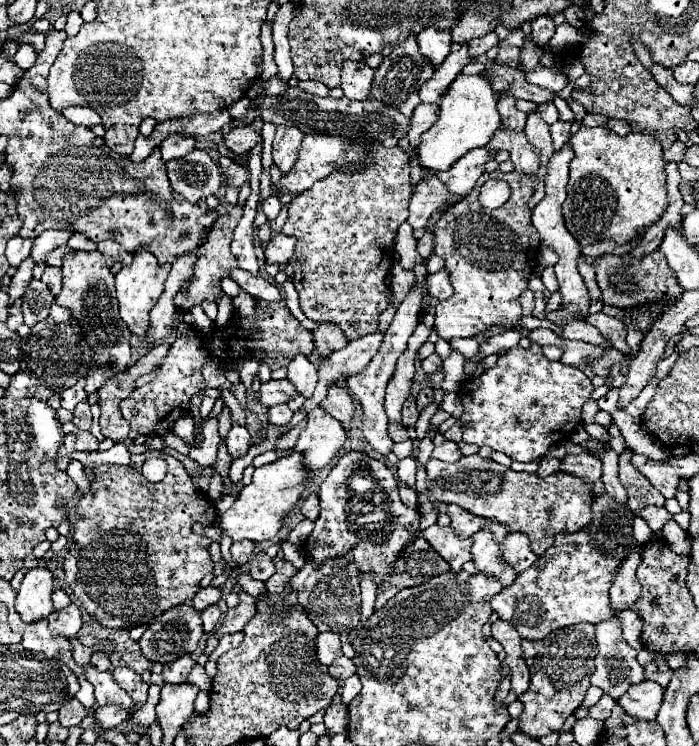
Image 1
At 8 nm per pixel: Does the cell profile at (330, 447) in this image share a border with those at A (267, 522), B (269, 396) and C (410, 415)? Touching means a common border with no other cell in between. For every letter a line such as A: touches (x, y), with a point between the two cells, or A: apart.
A: touches (303, 462)
B: apart
C: apart

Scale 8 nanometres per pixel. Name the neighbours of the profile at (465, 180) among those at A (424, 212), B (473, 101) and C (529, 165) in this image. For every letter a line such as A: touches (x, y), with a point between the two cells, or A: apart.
A: touches (446, 187)
B: touches (460, 158)
C: touches (490, 149)

